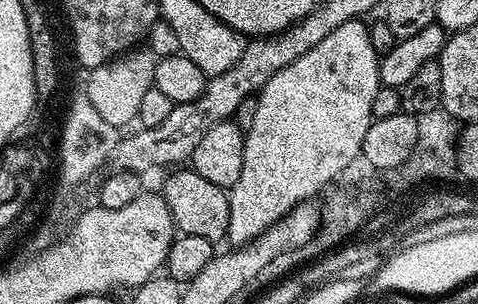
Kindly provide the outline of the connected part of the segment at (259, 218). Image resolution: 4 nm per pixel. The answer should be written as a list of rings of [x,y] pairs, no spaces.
[[[355,20],[353,22],[345,22],[336,27],[332,32],[328,32],[328,36],[324,36],[324,40],[320,40],[320,44],[316,44],[316,48],[312,48],[312,52],[304,52],[304,56],[300,56],[300,60],[292,60],[292,64],[288,64],[288,68],[280,68],[280,72],[276,72],[276,76],[272,76],[272,80],[268,80],[268,84],[257,95],[258,107],[256,108],[256,118],[252,123],[252,128],[245,133],[246,143],[244,144],[244,164],[240,172],[240,180],[236,180],[234,186],[229,187],[230,196],[230,215],[228,216],[228,232],[226,238],[231,247],[237,248],[253,242],[259,238],[265,230],[272,224],[276,224],[289,210],[303,205],[313,194],[318,194],[333,178],[338,178],[342,173],[349,171],[355,160],[362,153],[362,145],[364,144],[364,132],[368,132],[370,123],[375,117],[374,101],[378,98],[378,90],[380,91],[380,83],[378,81],[378,60],[379,51],[374,51],[374,42],[370,39],[370,30],[365,26],[365,21]]]

